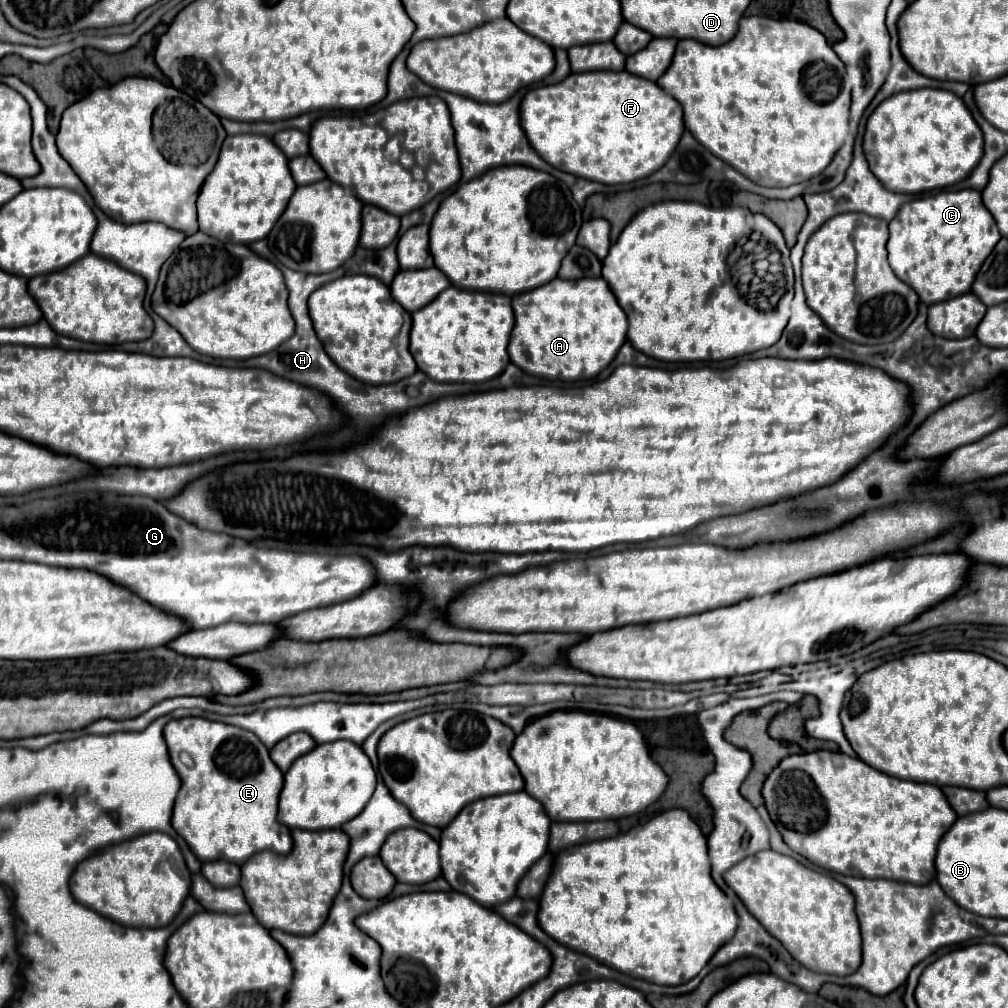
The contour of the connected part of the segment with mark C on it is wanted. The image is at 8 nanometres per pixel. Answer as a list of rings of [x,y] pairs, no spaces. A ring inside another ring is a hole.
[[[940,191],[906,203],[890,221],[888,261],[896,277],[910,285],[922,303],[932,305],[970,291],[984,259],[1000,241],[1000,231],[982,203],[980,191]]]

